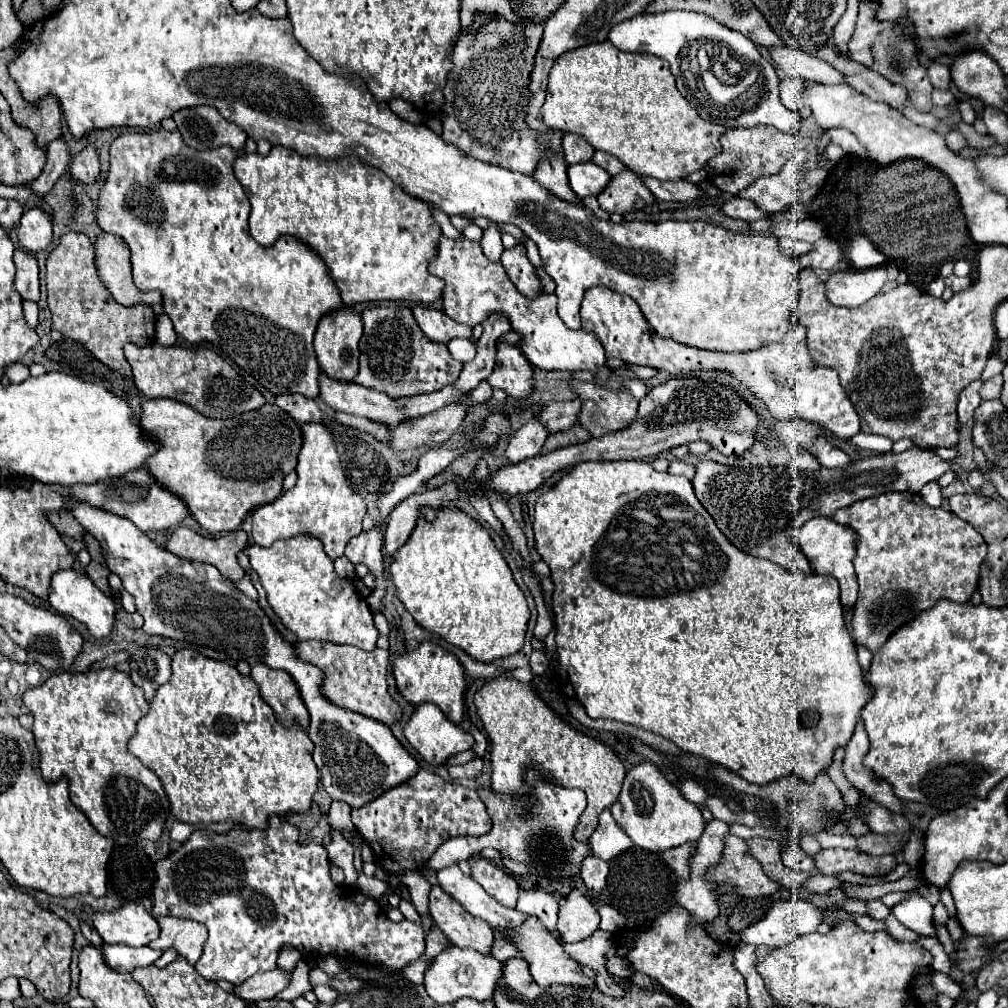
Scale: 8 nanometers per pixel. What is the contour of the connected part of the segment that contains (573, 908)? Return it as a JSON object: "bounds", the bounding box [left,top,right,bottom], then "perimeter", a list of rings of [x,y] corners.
{"bounds":[557,891,599,943],"perimeter":[[[579,891],[567,895],[567,903],[559,911],[557,931],[563,943],[575,943],[589,937],[599,927],[597,907]]]}

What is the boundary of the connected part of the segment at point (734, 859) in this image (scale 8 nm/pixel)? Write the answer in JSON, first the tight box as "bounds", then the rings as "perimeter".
{"bounds":[711,835,777,897],"perimeter":[[[735,835],[725,839],[723,863],[711,869],[711,875],[719,885],[733,885],[741,897],[763,897],[777,891],[773,883],[761,869],[759,861],[749,855],[747,843]]]}

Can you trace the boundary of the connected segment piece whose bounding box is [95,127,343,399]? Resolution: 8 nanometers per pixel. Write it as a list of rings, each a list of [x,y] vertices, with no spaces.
[[[163,127],[141,133],[121,133],[109,147],[109,173],[105,177],[105,185],[99,191],[97,199],[97,211],[95,211],[95,223],[99,225],[101,231],[115,233],[123,237],[123,241],[129,245],[131,251],[131,269],[133,269],[133,281],[139,289],[143,291],[159,291],[163,297],[163,309],[165,315],[171,317],[173,327],[179,337],[183,337],[189,343],[201,343],[209,341],[219,345],[243,371],[253,375],[267,391],[271,391],[275,397],[281,393],[301,393],[309,399],[319,397],[319,365],[313,353],[313,335],[317,329],[317,323],[323,315],[341,309],[343,301],[339,299],[339,291],[335,289],[325,263],[305,245],[299,243],[295,237],[281,237],[277,239],[275,245],[271,247],[261,247],[251,235],[247,227],[247,217],[249,217],[249,201],[233,173],[233,163],[239,157],[239,151],[229,149],[229,147],[217,147],[217,149],[207,149],[207,151],[195,151],[185,141],[181,139],[179,131],[165,131]]]

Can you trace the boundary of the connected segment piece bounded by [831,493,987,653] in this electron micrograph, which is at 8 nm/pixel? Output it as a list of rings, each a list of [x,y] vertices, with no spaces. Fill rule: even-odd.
[[[885,493],[861,499],[847,505],[847,509],[839,509],[831,519],[857,533],[853,565],[859,581],[859,599],[853,611],[853,631],[857,645],[867,647],[871,653],[877,653],[891,633],[931,609],[939,599],[967,603],[977,591],[979,567],[987,555],[987,543],[967,521],[947,509],[929,507],[919,493]]]

